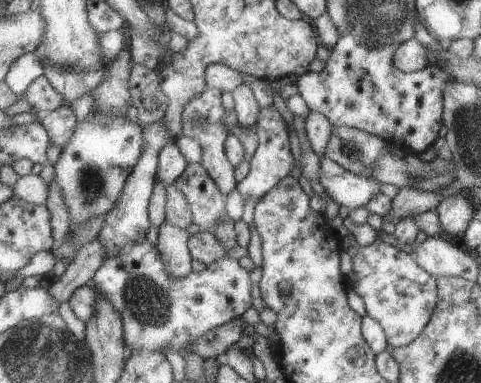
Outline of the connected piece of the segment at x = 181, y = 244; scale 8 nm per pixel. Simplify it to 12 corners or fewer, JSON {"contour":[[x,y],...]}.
{"contour":[[164,221],[159,247],[174,279],[194,269],[188,229]]}

